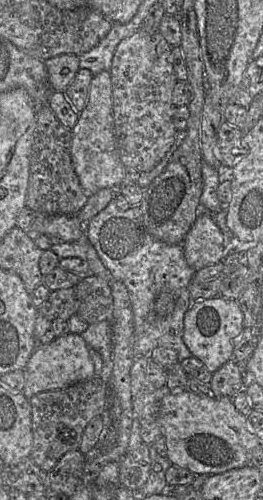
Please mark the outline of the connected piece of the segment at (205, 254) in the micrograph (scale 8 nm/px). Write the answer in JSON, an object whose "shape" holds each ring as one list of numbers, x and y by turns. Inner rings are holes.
{"shape":[[210,212,198,214,182,246,186,262,194,270,223,260,224,235]]}

